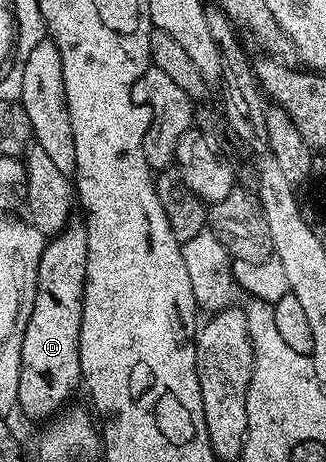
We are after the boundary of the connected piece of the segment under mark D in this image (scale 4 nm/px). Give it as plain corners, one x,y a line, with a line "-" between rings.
81,223
66,225
56,237
48,238
45,243
37,268
35,307
31,307
31,319
27,319
27,331
23,335
16,403
16,408
22,409
33,421
44,422
60,414
70,404
69,396
83,381
77,348
83,319
88,254
87,231

